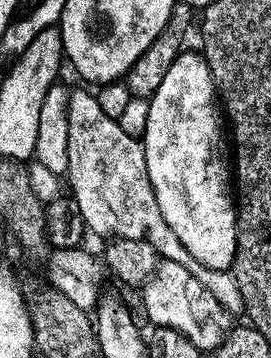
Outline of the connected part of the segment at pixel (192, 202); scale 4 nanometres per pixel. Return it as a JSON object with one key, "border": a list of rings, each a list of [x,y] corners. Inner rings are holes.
{"border":[[[184,50],[175,58],[173,65],[169,65],[169,73],[165,73],[161,85],[157,85],[157,93],[153,93],[148,102],[141,142],[147,176],[153,185],[157,205],[161,205],[161,217],[165,217],[169,229],[177,233],[177,241],[181,241],[181,245],[197,257],[200,268],[226,272],[235,259],[237,249],[233,171],[229,166],[229,143],[225,138],[225,123],[217,102],[215,82],[209,65],[198,50]]]}

